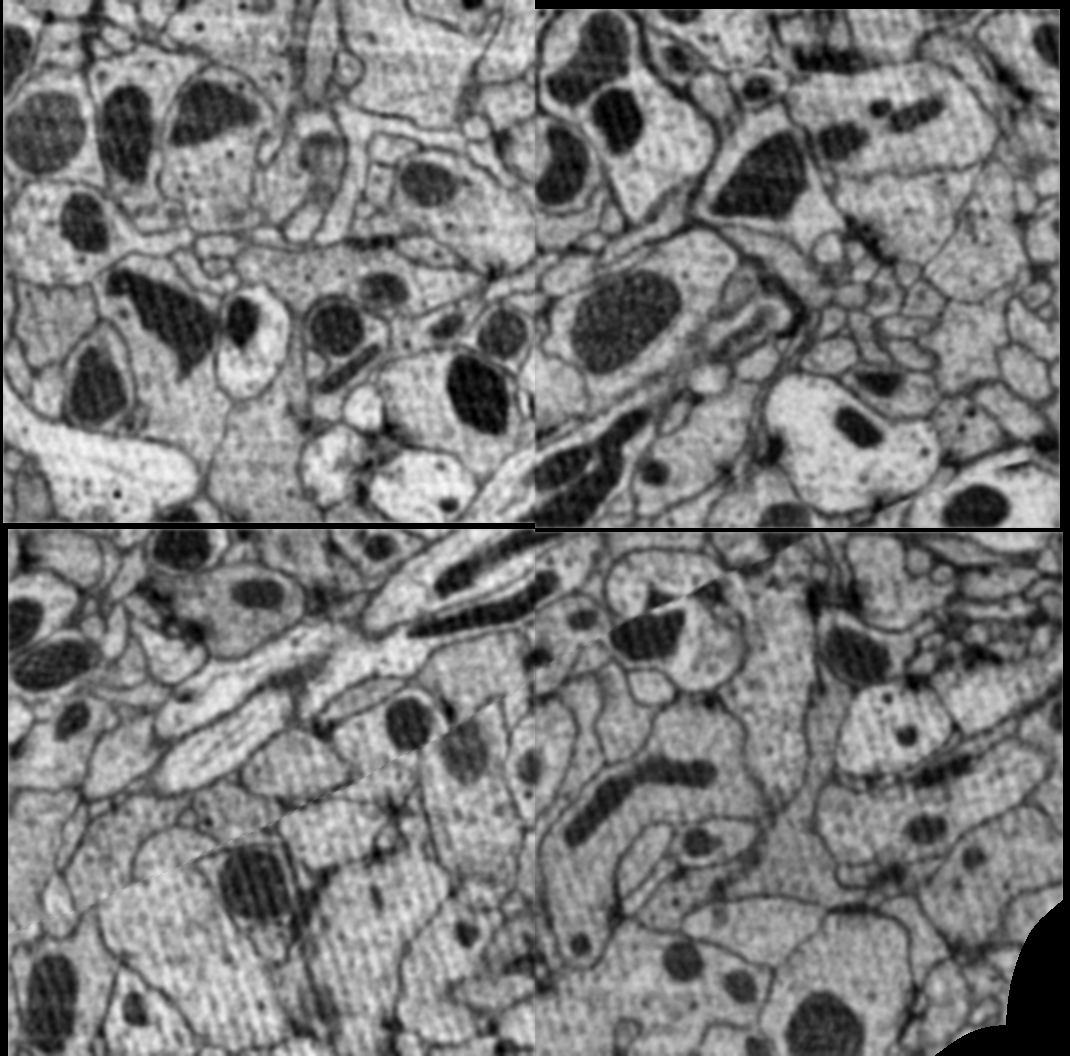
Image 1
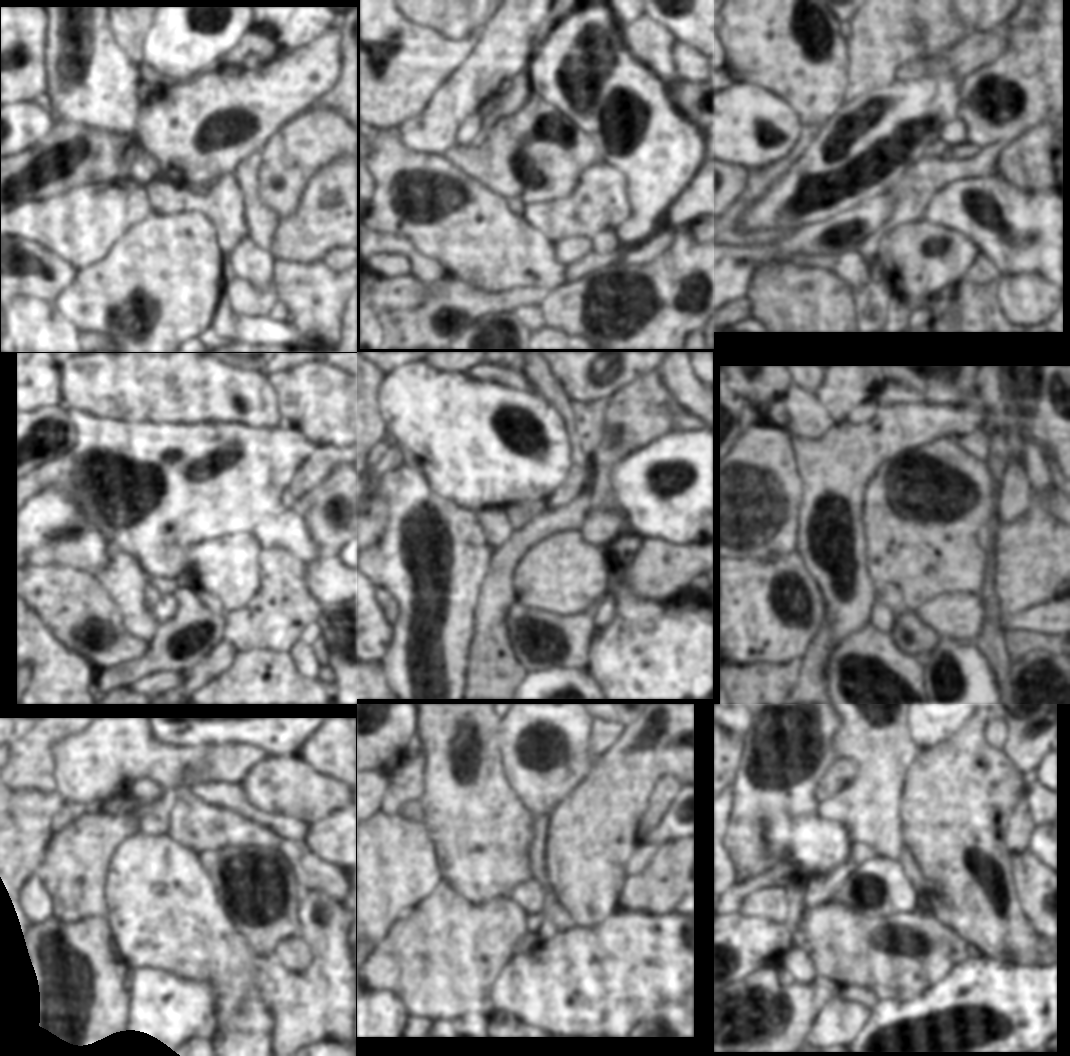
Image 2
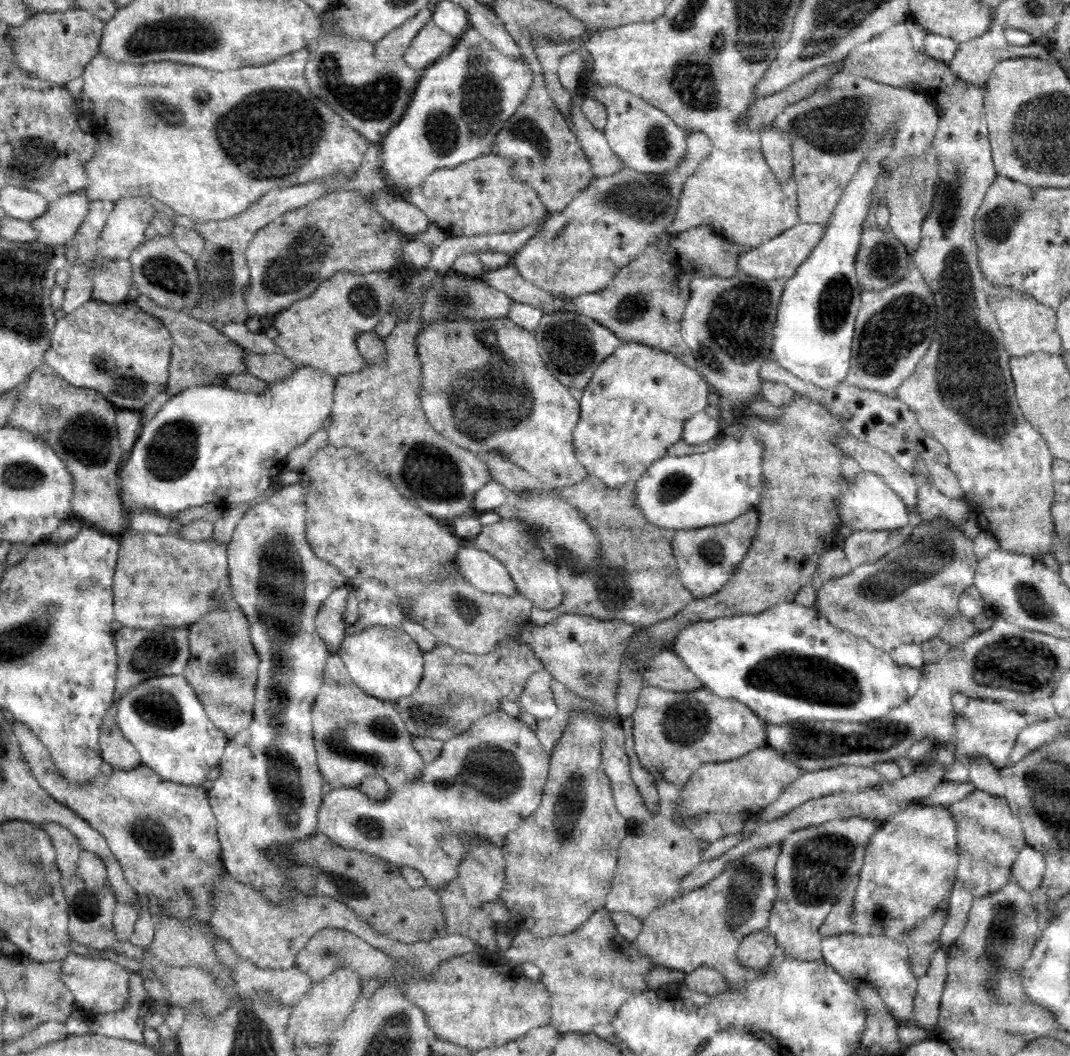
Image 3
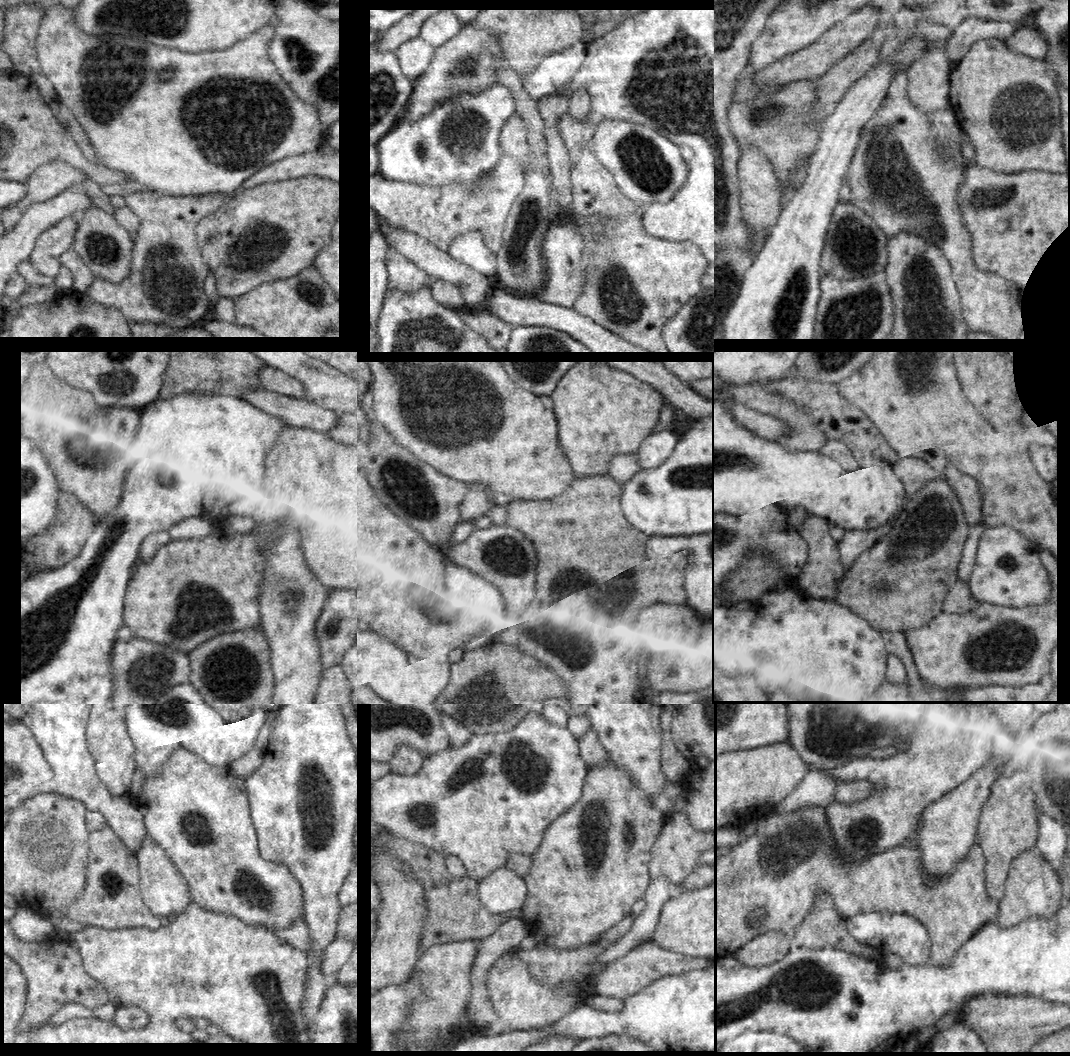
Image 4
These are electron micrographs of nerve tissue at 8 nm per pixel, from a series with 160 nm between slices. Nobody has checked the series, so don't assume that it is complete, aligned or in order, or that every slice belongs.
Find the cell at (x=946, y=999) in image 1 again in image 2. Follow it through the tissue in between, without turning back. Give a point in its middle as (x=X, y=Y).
(x=252, y=264)

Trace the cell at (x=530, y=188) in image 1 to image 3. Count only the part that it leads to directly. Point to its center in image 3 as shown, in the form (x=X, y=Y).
(x=483, y=197)

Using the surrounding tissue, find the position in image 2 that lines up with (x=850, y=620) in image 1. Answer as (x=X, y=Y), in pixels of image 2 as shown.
(x=517, y=603)

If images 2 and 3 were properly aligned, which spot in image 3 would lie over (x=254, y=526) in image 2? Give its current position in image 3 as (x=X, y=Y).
(x=118, y=174)

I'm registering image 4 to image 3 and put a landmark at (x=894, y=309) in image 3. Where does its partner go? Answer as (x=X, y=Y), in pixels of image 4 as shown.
(x=864, y=299)

